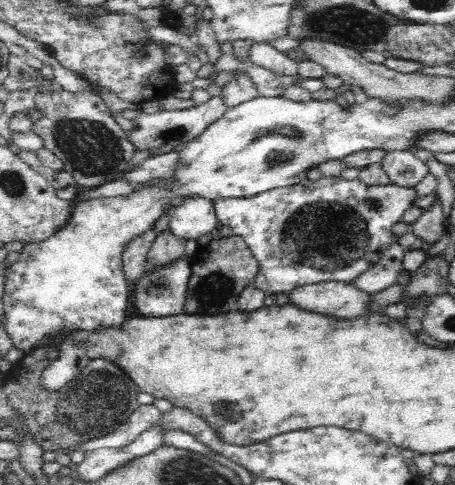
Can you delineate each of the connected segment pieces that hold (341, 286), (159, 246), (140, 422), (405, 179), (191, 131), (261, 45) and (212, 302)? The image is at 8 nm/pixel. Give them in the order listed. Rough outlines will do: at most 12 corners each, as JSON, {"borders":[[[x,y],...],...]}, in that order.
{"borders":[[[352,282],[293,288],[290,302],[308,312],[349,319],[370,311],[373,295]],[[158,234],[147,264],[162,268],[185,256],[185,241]],[[141,404],[111,434],[88,440],[75,450],[116,449],[134,442],[158,423],[163,412]],[[409,150],[388,151],[380,163],[391,183],[416,186],[428,165]],[[221,96],[188,110],[141,113],[129,139],[156,155],[183,147],[227,110]],[[253,42],[249,60],[283,76],[298,63],[266,42]],[[243,238],[201,245],[183,312],[236,309],[259,264]]]}

